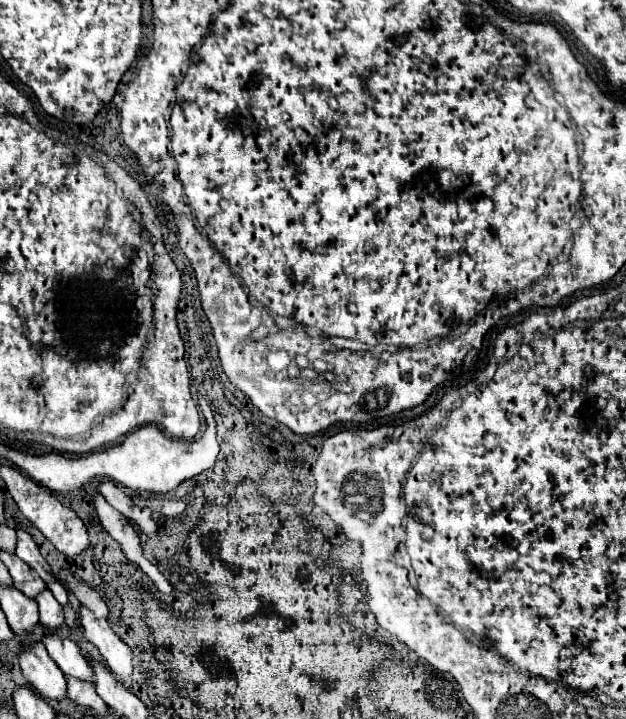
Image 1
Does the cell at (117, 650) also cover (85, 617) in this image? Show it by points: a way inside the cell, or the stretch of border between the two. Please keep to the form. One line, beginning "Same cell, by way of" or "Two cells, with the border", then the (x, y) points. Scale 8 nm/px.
Same cell, by way of (101, 635)

